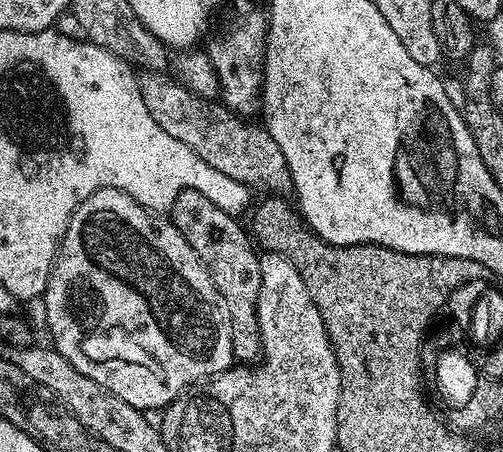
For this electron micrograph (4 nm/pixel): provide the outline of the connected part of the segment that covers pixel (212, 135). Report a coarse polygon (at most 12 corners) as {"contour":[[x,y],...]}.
{"contour":[[159,71],[153,119],[209,167],[283,195],[291,172],[259,123]]}

